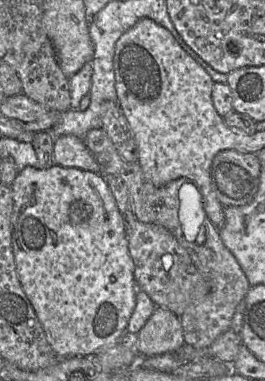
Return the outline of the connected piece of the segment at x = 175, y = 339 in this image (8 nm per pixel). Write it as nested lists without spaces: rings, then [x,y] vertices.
[[[156,306],[137,336],[137,352],[142,356],[177,352],[185,345],[180,318],[160,306]]]

